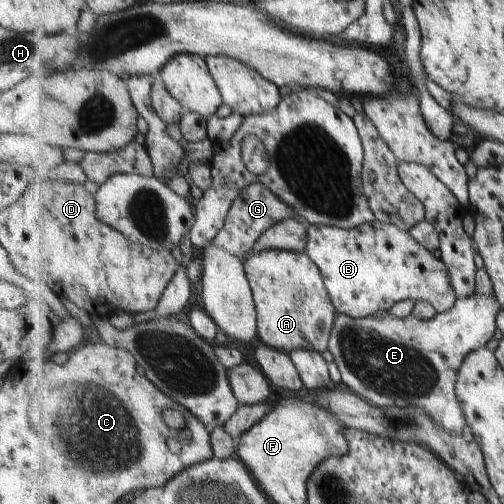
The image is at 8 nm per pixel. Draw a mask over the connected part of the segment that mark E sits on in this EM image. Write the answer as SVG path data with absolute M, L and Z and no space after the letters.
M476 292L471 298L458 298L455 308L451 308L449 312L438 313L435 318L429 320L419 319L413 314L396 318L390 312L363 319L338 314L330 338L329 351L340 371L341 381L367 402L381 408L415 405L429 415L431 420L435 420L435 426L447 430L449 434L462 434L467 421L456 389L458 374L467 356L493 339L498 328L498 314L502 308L495 294L485 296Z

